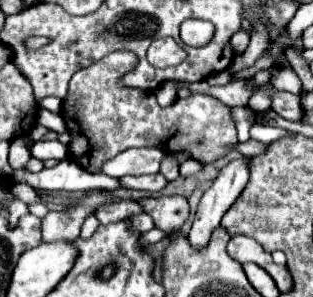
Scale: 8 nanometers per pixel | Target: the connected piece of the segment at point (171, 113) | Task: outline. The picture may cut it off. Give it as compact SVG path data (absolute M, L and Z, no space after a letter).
M117 50L71 78L61 116L71 136L67 144L69 158L81 168L101 174L101 166L127 148L159 148L165 154L187 152L201 164L213 164L237 146L237 128L229 106L209 94L191 94L161 108L155 94L121 86L121 78L133 66L137 66L137 56Z

